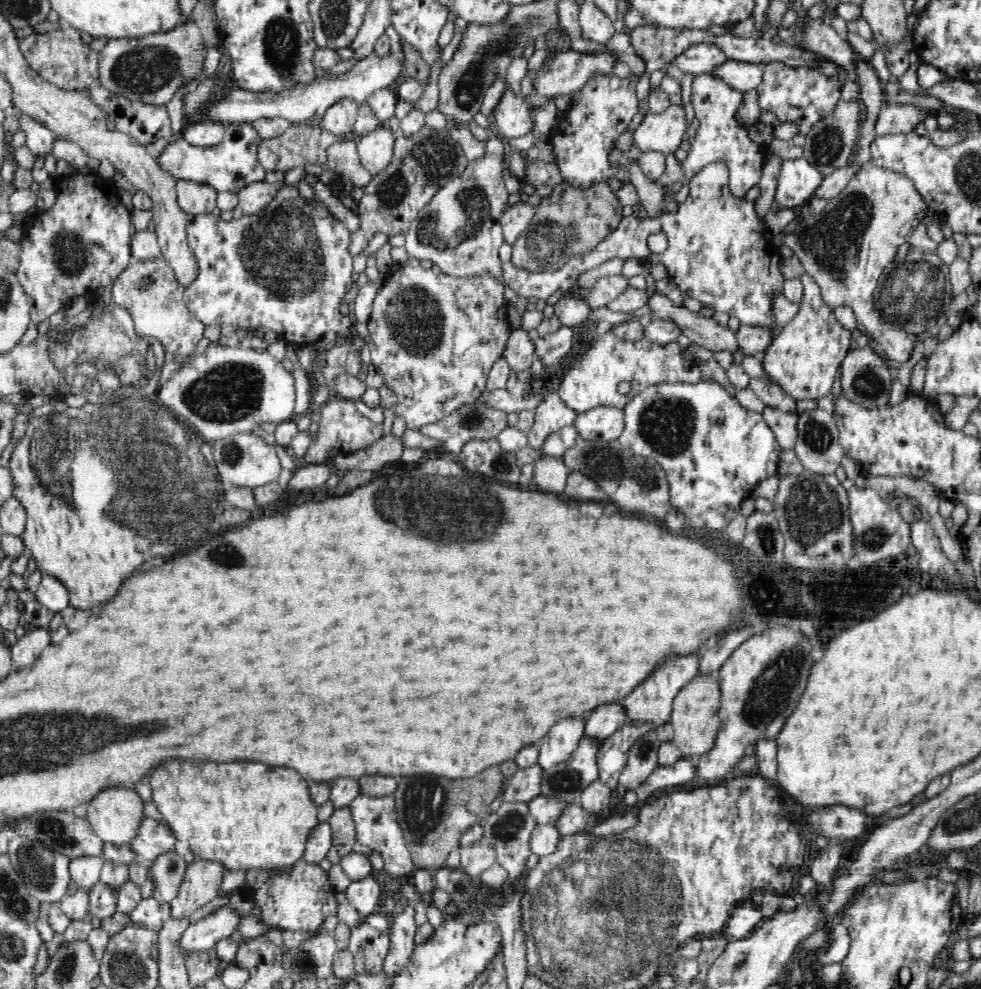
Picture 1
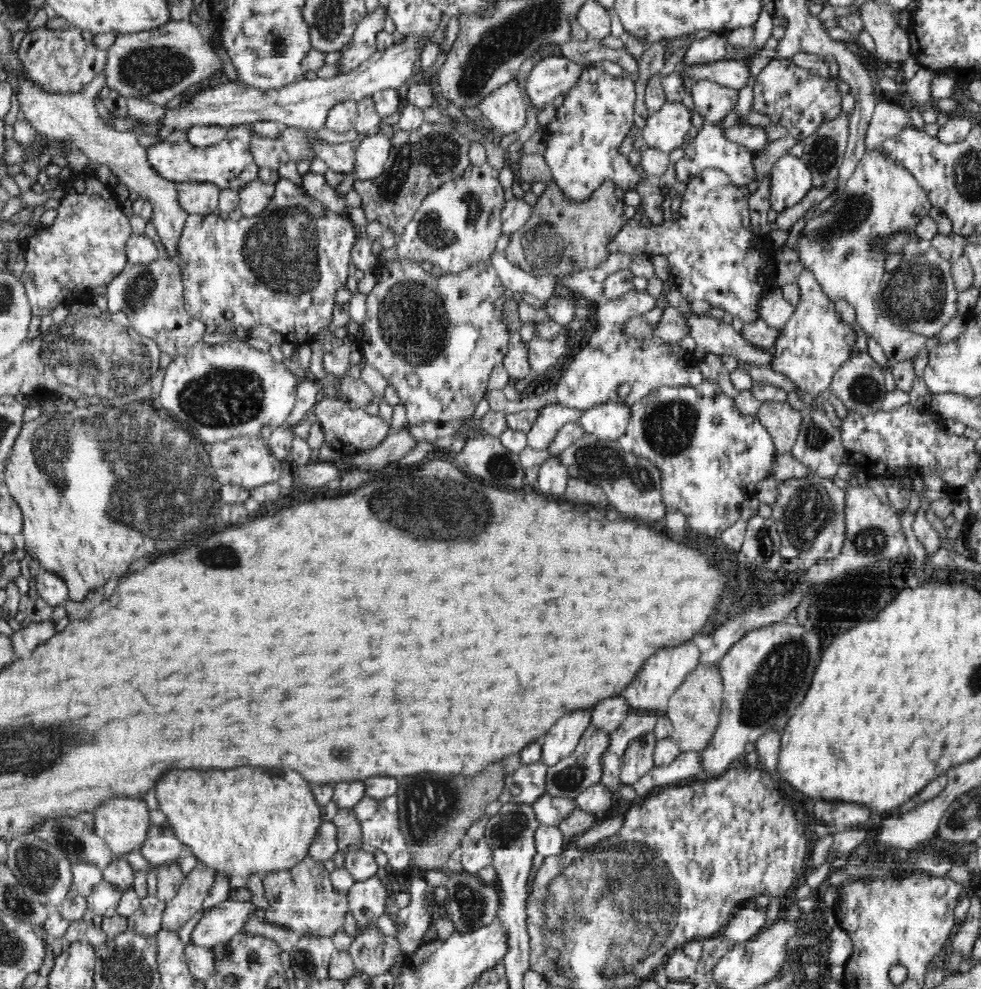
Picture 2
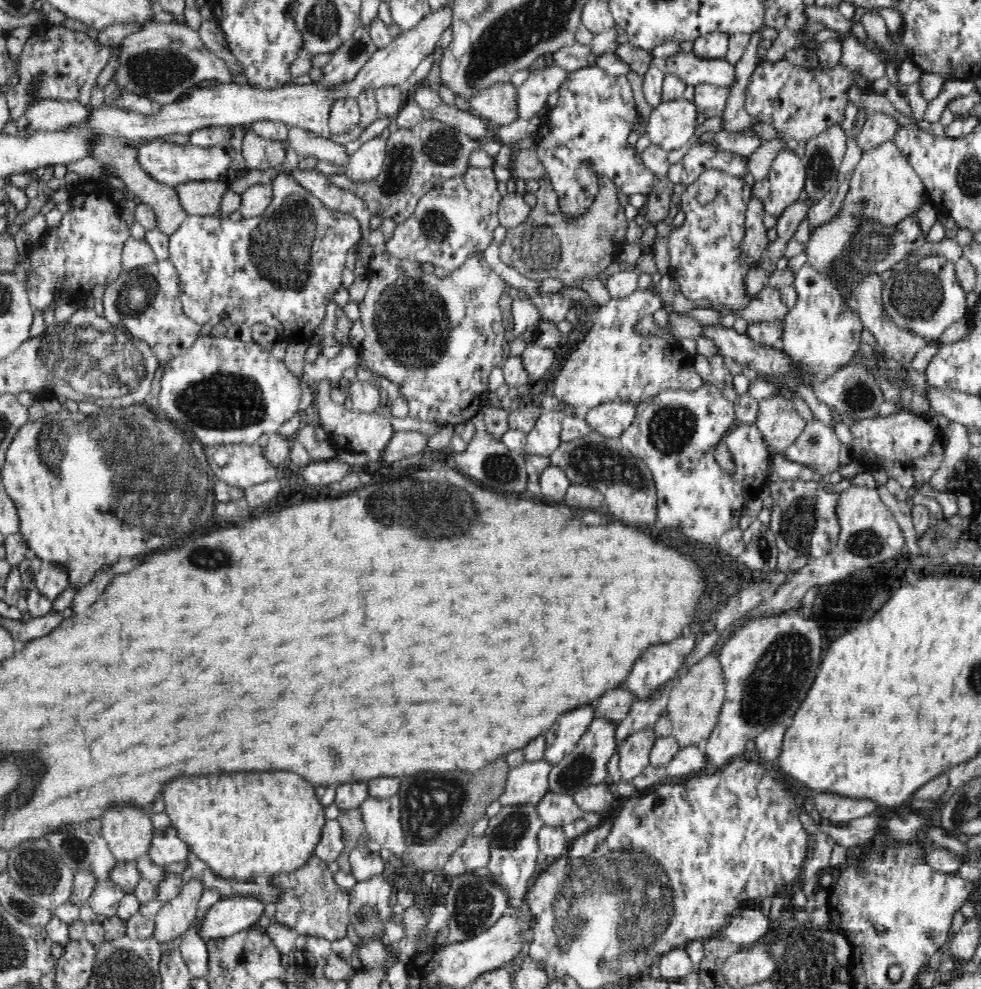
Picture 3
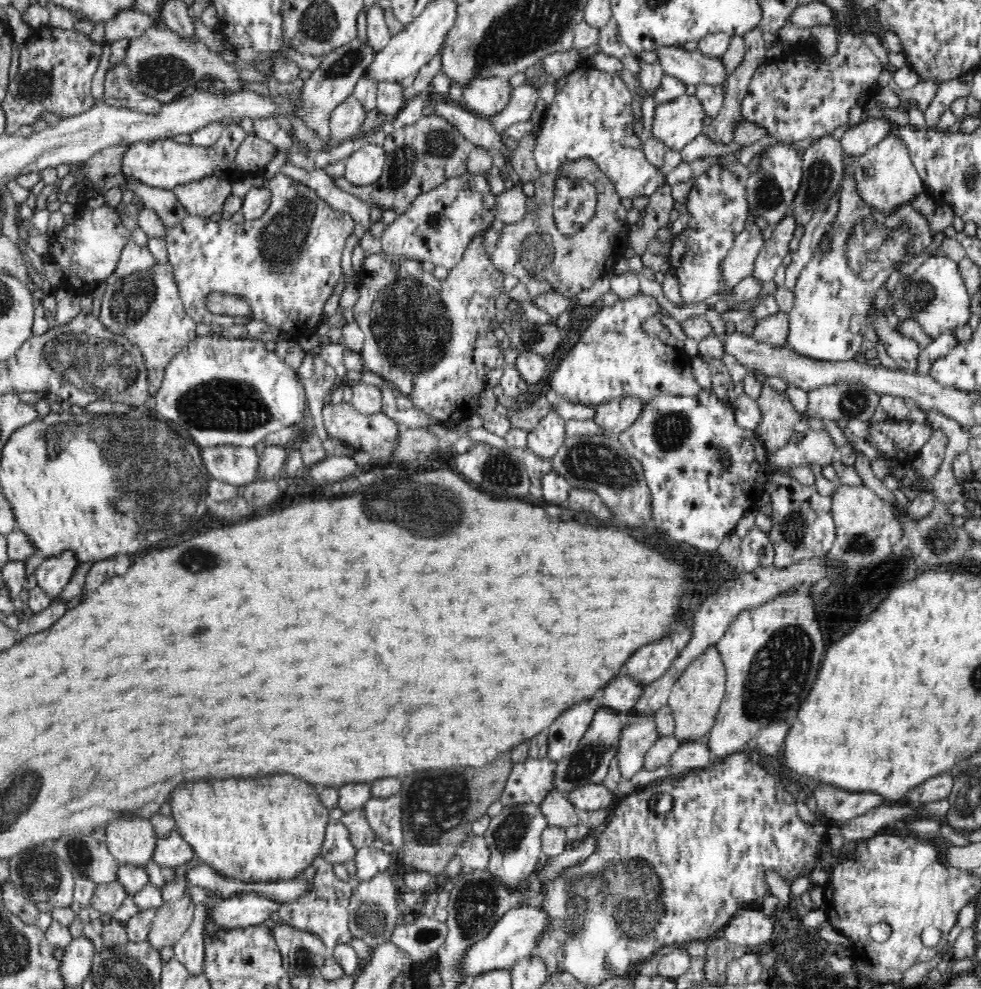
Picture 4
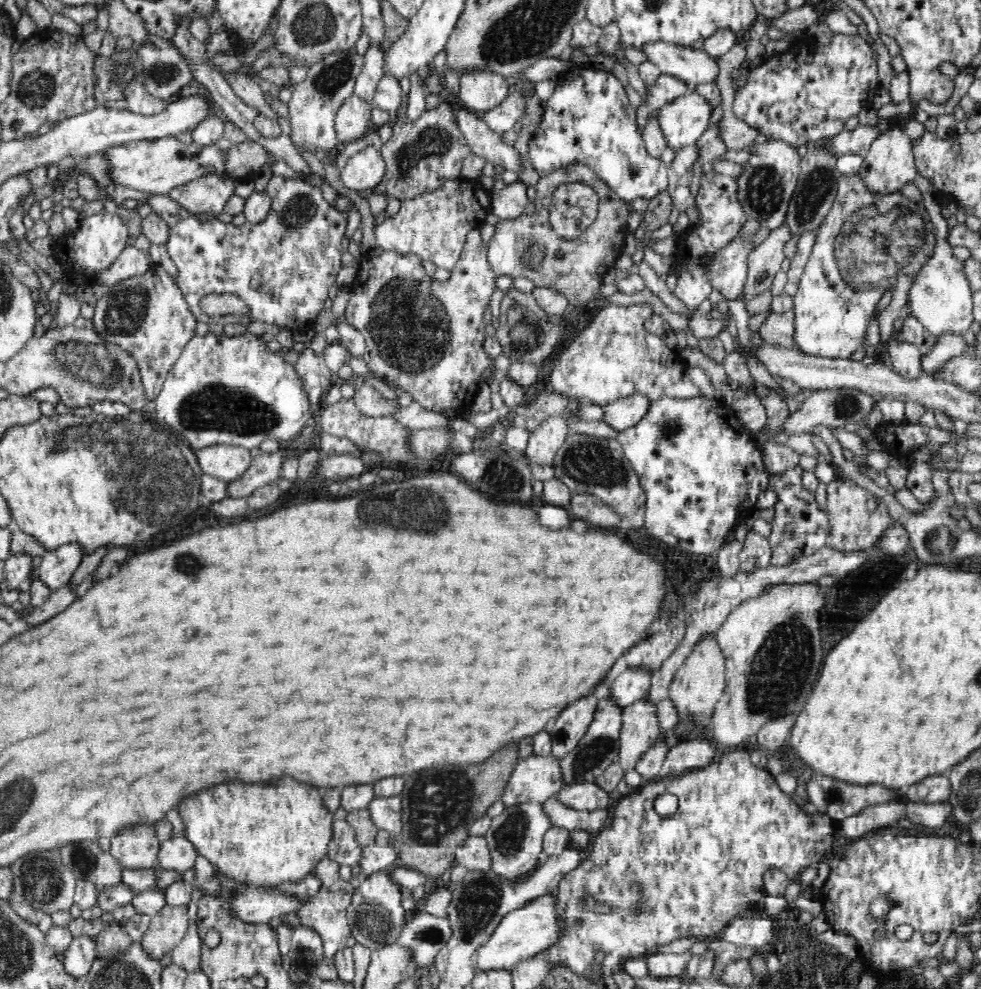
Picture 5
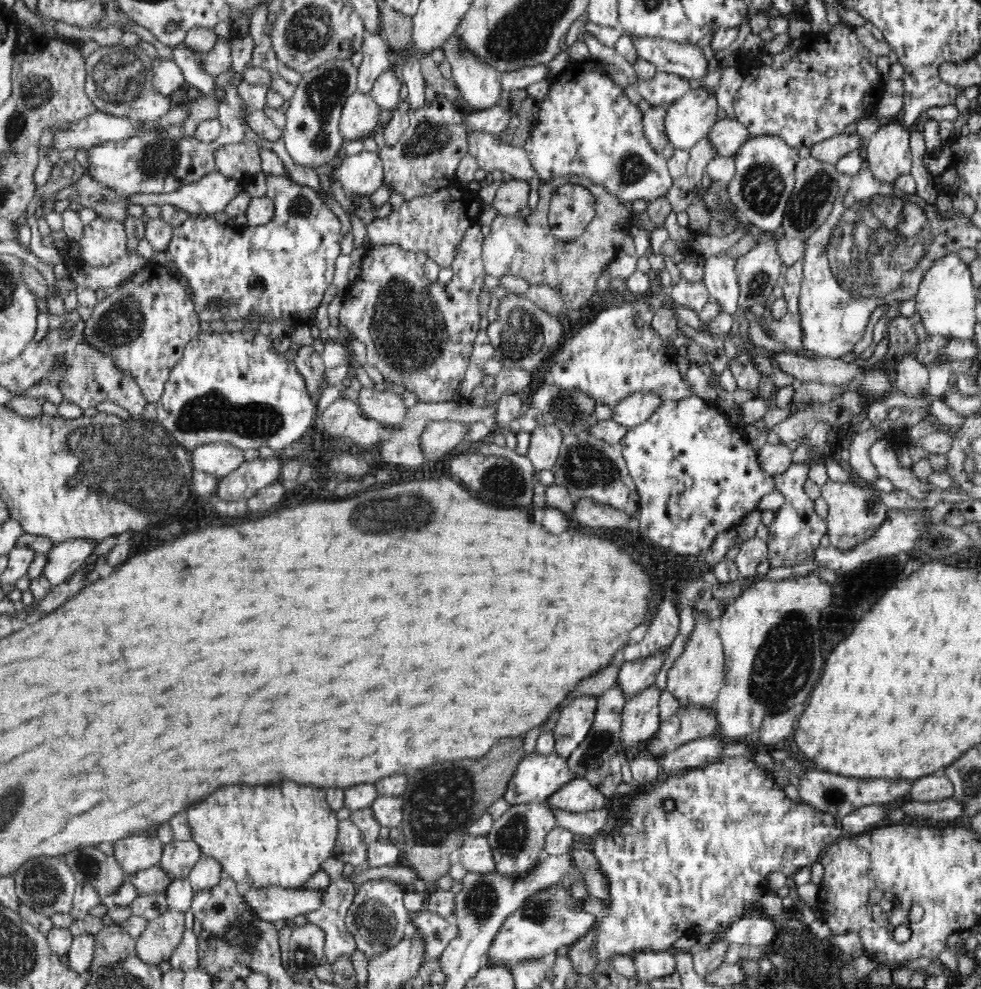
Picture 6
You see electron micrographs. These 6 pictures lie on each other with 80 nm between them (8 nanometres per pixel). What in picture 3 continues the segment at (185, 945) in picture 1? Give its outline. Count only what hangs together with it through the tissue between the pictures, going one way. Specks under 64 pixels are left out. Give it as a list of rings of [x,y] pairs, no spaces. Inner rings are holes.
[[[236,895],[220,899],[201,918],[197,935],[206,943],[228,938],[258,923],[264,904],[253,896]]]

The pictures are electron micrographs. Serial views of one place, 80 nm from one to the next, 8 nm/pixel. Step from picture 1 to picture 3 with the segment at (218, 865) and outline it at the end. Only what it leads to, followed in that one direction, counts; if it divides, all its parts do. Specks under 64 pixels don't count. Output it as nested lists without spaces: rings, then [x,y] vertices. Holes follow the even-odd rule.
[[[195,874],[179,888],[179,893],[156,914],[153,936],[161,943],[170,942],[184,934],[195,919],[204,891],[202,880]]]

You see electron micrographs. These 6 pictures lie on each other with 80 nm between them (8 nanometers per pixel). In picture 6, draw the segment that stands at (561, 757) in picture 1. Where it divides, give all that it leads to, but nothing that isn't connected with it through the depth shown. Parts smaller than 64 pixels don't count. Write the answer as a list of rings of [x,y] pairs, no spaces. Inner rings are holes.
[[[578,696],[560,710],[553,729],[556,755],[568,759],[588,736],[597,710],[597,697]]]

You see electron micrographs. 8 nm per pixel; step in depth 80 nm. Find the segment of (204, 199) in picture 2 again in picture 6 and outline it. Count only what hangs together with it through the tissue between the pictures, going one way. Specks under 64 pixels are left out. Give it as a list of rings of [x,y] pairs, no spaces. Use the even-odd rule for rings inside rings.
[[[216,171],[203,176],[196,182],[182,185],[178,190],[163,195],[130,193],[126,195],[125,199],[129,204],[142,207],[170,203],[181,209],[186,209],[189,214],[204,217],[225,210],[226,205],[242,191],[243,188],[239,180],[223,176]]]

